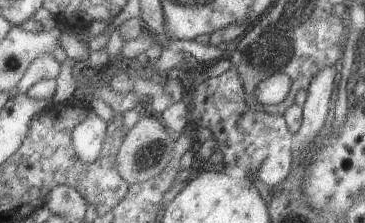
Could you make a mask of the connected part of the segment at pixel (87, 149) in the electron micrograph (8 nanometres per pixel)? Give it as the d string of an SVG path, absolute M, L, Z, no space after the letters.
M88 102L88 118L76 126L76 154L82 162L92 163L106 141L107 124L100 119Z

